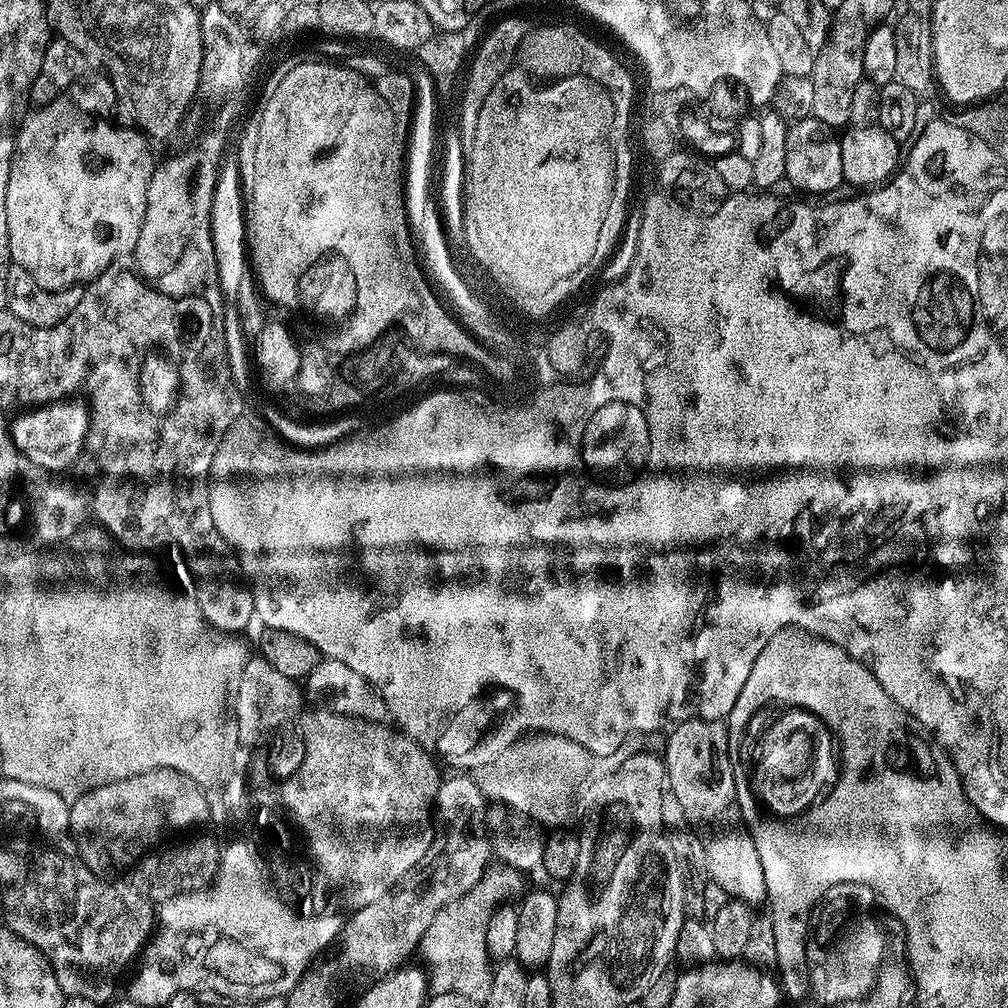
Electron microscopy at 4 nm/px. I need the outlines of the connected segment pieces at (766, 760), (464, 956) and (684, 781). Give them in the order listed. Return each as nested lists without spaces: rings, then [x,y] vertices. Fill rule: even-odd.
[[[792,714],[791,718],[773,720],[772,727],[767,729],[766,734],[759,737],[760,745],[752,756],[752,768],[750,772],[750,791],[756,796],[756,800],[769,799],[770,810],[778,810],[780,818],[788,818],[793,809],[788,806],[797,800],[800,806],[810,803],[814,796],[814,784],[812,780],[795,780],[798,776],[806,776],[808,768],[814,764],[814,754],[810,752],[810,742],[822,738],[822,732],[816,726],[818,722],[804,714]],[[773,768],[773,772],[772,772]],[[784,772],[785,776],[784,776]]]
[[[503,862],[493,863],[466,895],[442,906],[442,910],[434,914],[434,922],[430,922],[426,934],[421,938],[418,952],[424,955],[428,963],[426,981],[435,995],[462,990],[464,996],[464,982],[478,982],[474,958],[480,958],[480,920],[489,923],[497,908],[505,902],[512,902],[512,899],[515,901],[525,891],[524,880],[519,869]]]
[[[682,720],[668,736],[668,746],[662,754],[666,769],[666,784],[682,805],[688,828],[695,832],[706,850],[708,878],[718,882],[722,890],[733,900],[740,900],[749,906],[763,905],[768,898],[766,874],[762,874],[762,861],[758,859],[758,849],[754,847],[754,838],[748,832],[740,807],[736,801],[736,783],[734,774],[737,769],[732,765],[733,753],[728,751],[730,733],[724,720]]]

